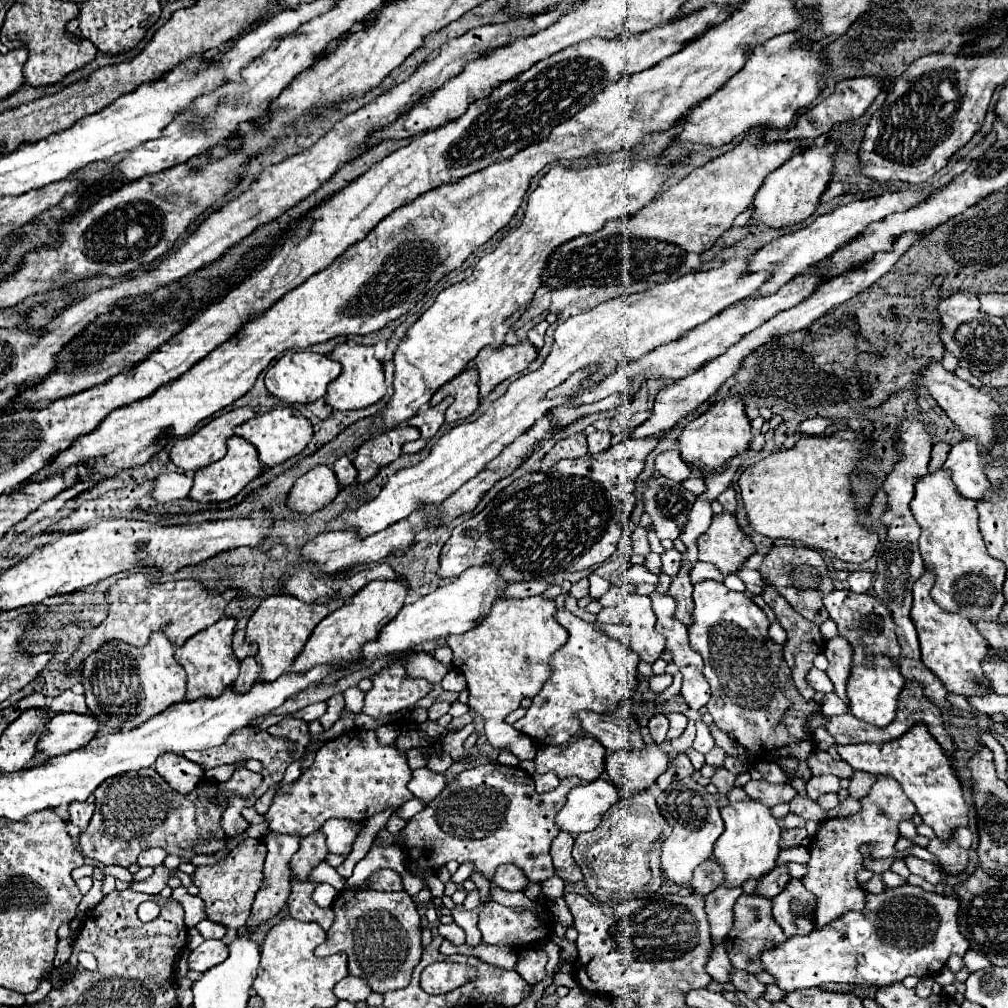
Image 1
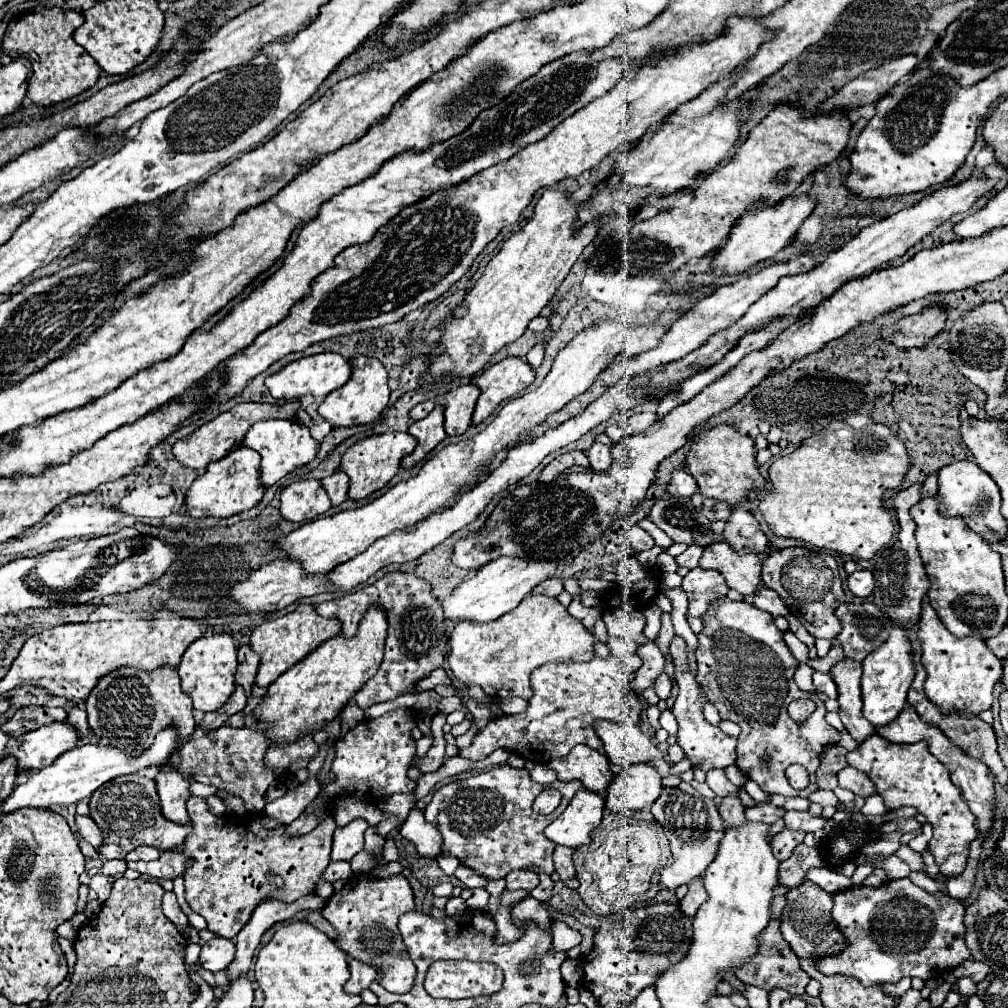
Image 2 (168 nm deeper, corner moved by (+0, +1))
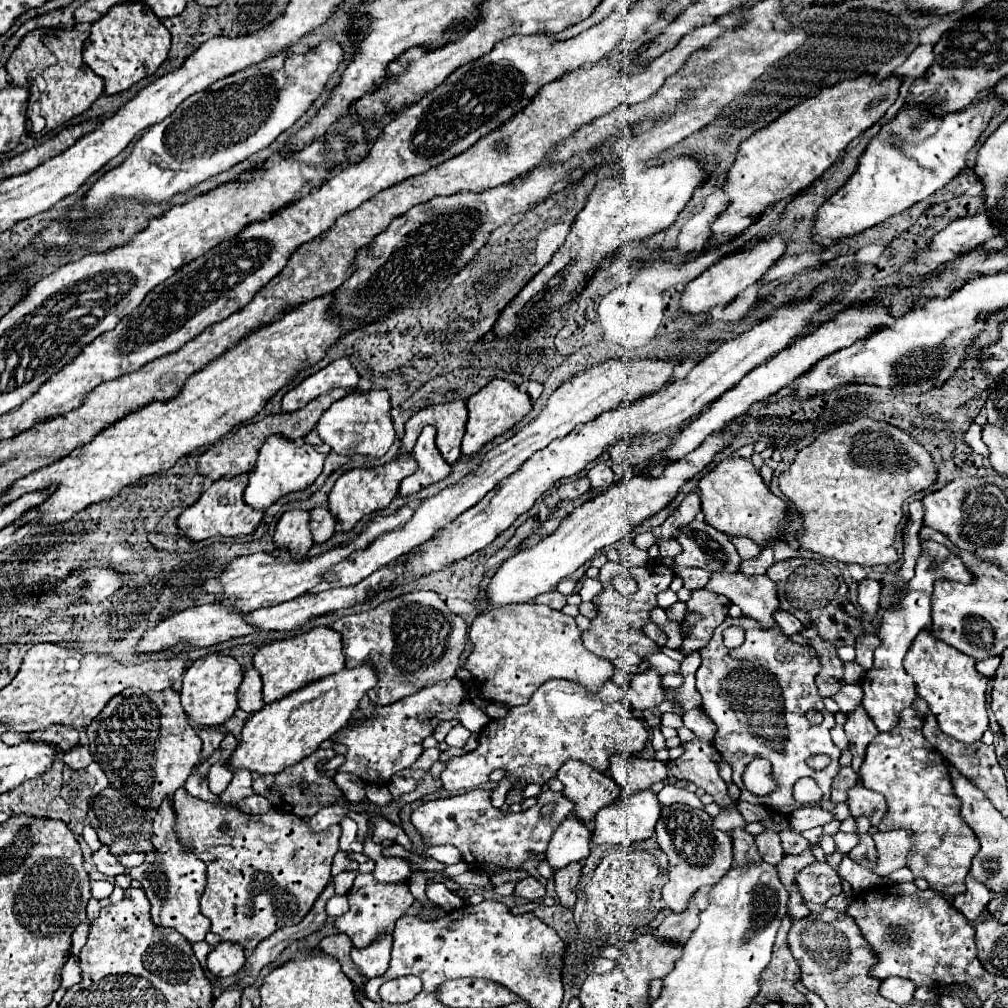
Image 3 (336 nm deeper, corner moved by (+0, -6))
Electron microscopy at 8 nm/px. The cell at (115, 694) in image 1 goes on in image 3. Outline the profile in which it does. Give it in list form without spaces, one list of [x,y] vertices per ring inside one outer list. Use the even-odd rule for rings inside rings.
[[[125,689],[111,697],[107,707],[87,727],[89,751],[111,785],[143,809],[155,809],[165,797],[185,785],[201,757],[201,739],[189,725],[175,689],[143,693]]]

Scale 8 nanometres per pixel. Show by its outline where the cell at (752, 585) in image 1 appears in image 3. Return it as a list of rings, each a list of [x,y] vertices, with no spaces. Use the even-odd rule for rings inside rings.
[[[775,611],[775,623],[779,625],[779,629],[785,633],[785,635],[793,635],[793,633],[801,633],[801,629],[803,629],[803,625],[801,625],[801,621],[795,617],[795,615],[791,615],[791,613],[787,613],[787,611]]]

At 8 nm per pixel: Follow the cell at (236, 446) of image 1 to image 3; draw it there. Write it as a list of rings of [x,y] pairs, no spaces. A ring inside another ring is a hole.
[[[247,473],[235,475],[231,479],[219,479],[215,481],[207,491],[201,493],[201,497],[189,505],[177,521],[177,527],[193,541],[203,541],[215,535],[223,537],[239,537],[239,535],[249,535],[257,529],[259,521],[263,519],[263,511],[255,511],[253,507],[247,507],[243,501],[243,491],[247,487]]]

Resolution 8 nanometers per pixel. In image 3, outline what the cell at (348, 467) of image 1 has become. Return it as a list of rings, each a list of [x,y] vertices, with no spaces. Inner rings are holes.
[[[319,505],[311,511],[311,529],[313,529],[313,541],[323,543],[327,541],[337,527],[337,517],[333,511],[329,511],[329,505]]]

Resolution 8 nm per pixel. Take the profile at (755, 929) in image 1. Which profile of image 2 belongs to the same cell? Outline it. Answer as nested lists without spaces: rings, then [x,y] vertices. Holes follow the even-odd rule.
[[[775,896],[775,904],[771,910],[771,924],[765,928],[763,936],[761,936],[761,946],[759,952],[751,958],[751,964],[747,964],[747,968],[739,968],[739,972],[735,972],[735,976],[743,982],[743,984],[753,984],[759,986],[767,992],[775,990],[775,988],[783,988],[793,996],[803,996],[805,994],[805,986],[809,982],[809,976],[799,968],[799,958],[795,956],[795,952],[791,950],[791,946],[783,940],[781,936],[781,912],[785,908],[787,900],[785,896]]]

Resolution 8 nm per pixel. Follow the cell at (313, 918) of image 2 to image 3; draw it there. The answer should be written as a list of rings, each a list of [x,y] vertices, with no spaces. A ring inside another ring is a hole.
[[[337,933],[337,935],[329,935],[329,937],[323,937],[323,941],[319,943],[319,947],[323,951],[327,951],[329,955],[337,957],[339,963],[341,963],[341,969],[347,973],[347,977],[361,989],[365,979],[359,975],[359,969],[351,963],[351,949],[353,949],[353,943],[343,935],[343,933]]]

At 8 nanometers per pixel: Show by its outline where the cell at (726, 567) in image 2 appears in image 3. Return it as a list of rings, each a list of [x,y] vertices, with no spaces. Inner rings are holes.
[[[715,571],[711,573],[707,589],[725,595],[731,603],[741,607],[743,615],[759,621],[761,627],[775,625],[773,613],[779,609],[779,599],[775,583],[767,575],[747,577],[741,571]]]

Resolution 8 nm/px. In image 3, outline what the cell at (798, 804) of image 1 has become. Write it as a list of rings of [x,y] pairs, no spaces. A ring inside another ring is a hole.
[[[795,829],[781,831],[781,843],[783,843],[783,851],[791,853],[791,855],[797,855],[809,847],[809,841]]]

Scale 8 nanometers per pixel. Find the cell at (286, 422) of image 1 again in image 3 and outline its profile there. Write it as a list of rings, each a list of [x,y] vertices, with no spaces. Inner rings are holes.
[[[269,435],[265,439],[263,447],[259,447],[255,467],[249,473],[249,485],[245,489],[245,501],[253,509],[265,511],[279,497],[311,485],[319,477],[319,473],[323,471],[323,461],[325,461],[325,455],[317,453],[313,449],[313,445],[309,445],[309,443],[283,439],[283,435]]]

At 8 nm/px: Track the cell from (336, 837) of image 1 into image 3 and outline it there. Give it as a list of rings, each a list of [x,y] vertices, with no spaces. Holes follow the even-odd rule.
[[[337,851],[335,859],[333,859],[333,875],[341,873],[341,871],[347,871],[347,869],[355,871],[357,867],[359,867],[359,863],[351,859],[351,851]]]

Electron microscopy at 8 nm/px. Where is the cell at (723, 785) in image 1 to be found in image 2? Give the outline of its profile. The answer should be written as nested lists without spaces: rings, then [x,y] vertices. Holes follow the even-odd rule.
[[[727,796],[721,804],[719,804],[719,814],[723,818],[723,822],[729,828],[737,828],[741,824],[745,824],[745,808],[741,804],[739,798],[735,796]]]

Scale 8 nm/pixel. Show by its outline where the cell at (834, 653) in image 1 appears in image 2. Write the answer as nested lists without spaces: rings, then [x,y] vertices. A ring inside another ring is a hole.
[[[841,660],[831,670],[833,680],[839,686],[839,716],[847,732],[855,738],[855,742],[863,742],[867,736],[875,732],[875,726],[863,718],[863,702],[861,702],[861,664],[853,660]]]

